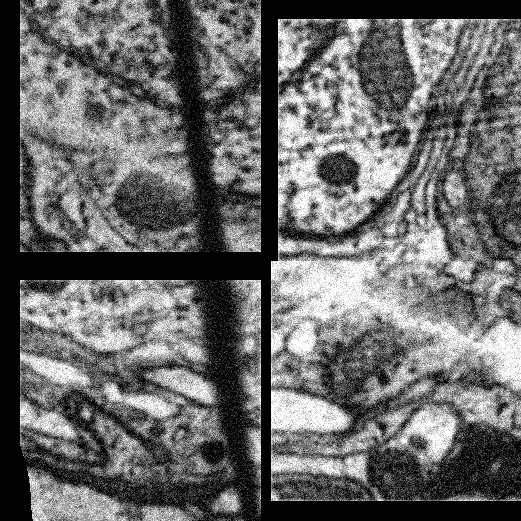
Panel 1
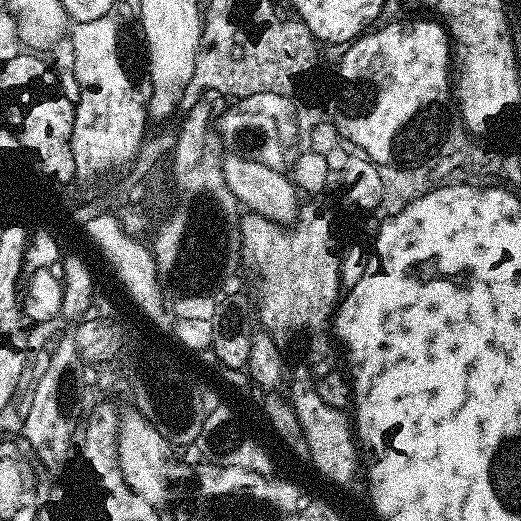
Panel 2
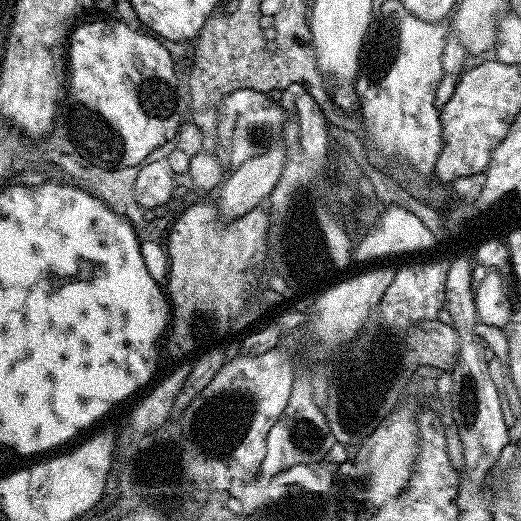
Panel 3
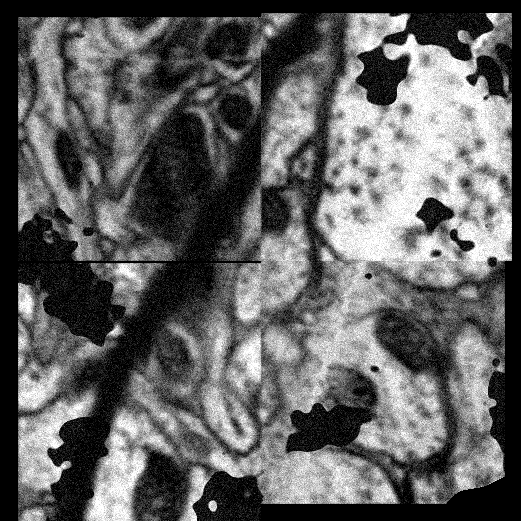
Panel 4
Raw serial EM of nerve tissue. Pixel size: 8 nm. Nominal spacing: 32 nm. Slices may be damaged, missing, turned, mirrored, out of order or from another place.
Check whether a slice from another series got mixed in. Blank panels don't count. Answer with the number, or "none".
1

